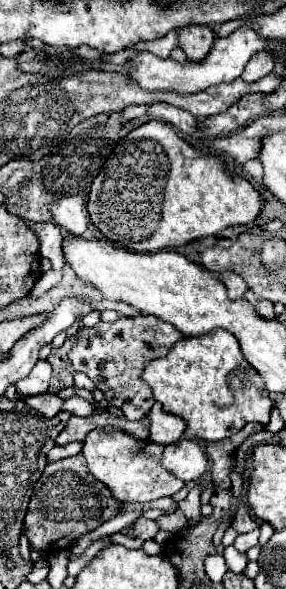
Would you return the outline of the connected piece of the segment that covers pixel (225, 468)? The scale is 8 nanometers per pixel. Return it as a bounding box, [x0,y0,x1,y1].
[200,423,264,505]

